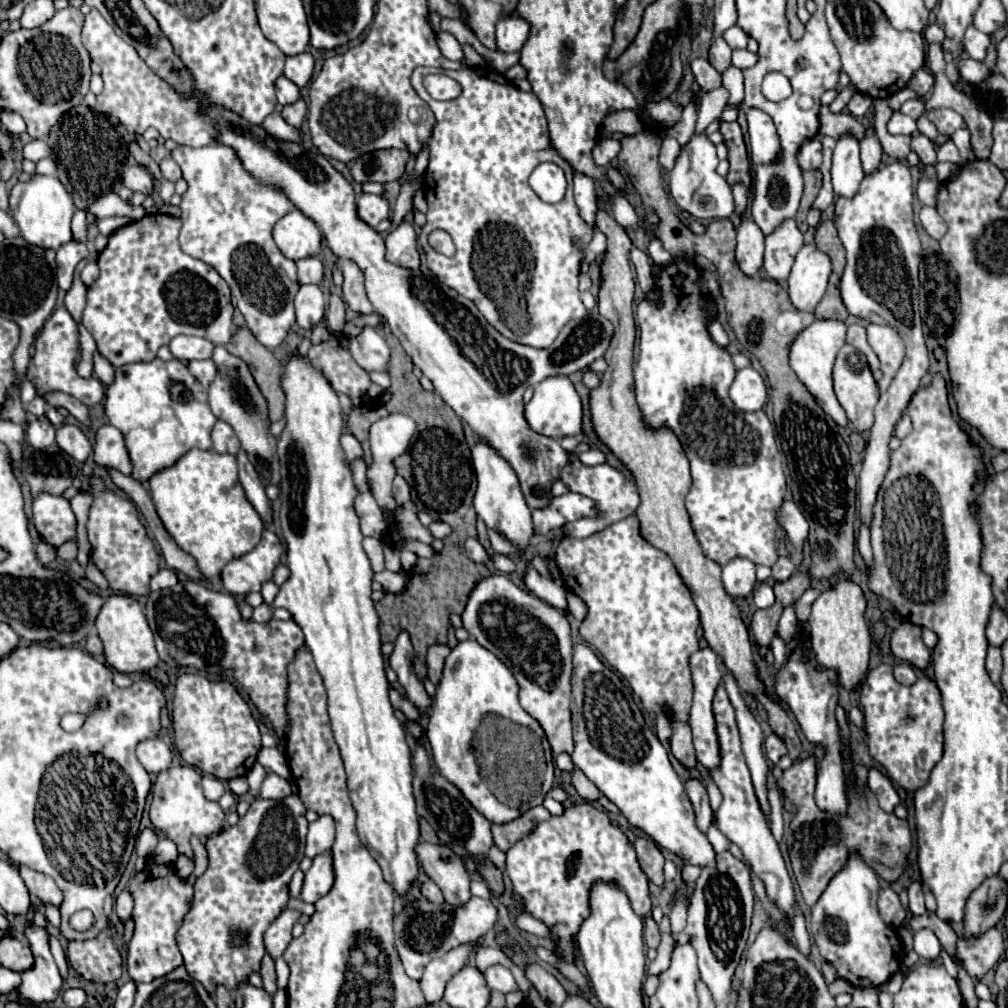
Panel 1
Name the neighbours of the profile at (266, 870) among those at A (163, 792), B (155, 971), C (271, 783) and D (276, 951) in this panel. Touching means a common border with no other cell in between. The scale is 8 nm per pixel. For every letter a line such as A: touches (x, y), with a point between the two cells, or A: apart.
A: touches (214, 834)
B: touches (180, 926)
C: touches (275, 799)
D: touches (268, 926)

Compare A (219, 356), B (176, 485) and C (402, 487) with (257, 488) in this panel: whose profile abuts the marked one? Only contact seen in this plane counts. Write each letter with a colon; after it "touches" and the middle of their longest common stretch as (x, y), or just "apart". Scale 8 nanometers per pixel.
A: touches (253, 466)
B: touches (245, 493)
C: apart

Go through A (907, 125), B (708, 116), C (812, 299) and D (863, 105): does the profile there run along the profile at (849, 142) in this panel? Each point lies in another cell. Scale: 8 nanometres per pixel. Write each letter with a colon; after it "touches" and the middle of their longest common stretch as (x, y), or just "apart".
A: apart
B: apart
C: apart
D: apart

